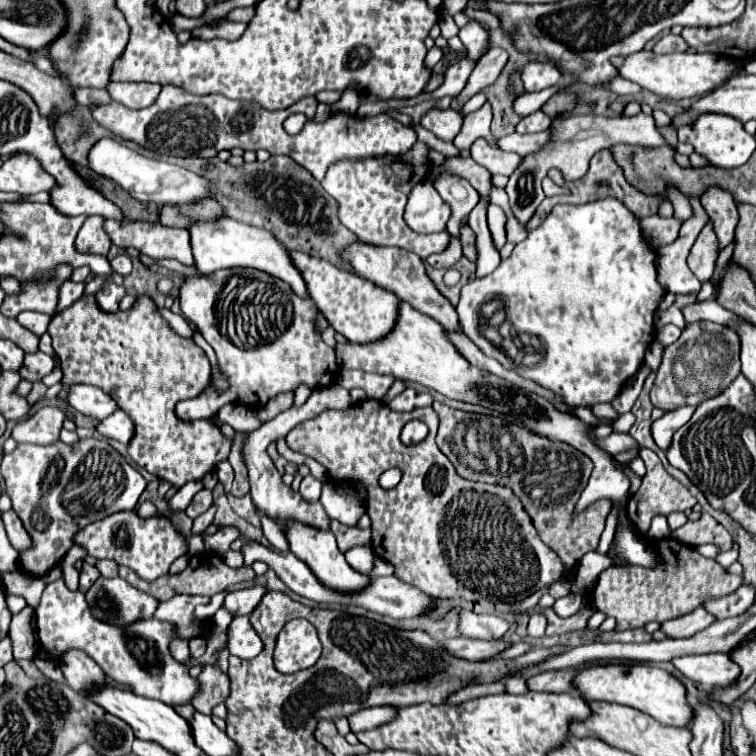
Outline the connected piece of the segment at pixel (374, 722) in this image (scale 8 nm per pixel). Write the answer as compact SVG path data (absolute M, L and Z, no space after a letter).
M380 706L380 708L364 708L352 716L348 716L350 722L350 730L354 734L362 732L362 730L372 730L378 728L386 722L392 722L396 718L396 706Z

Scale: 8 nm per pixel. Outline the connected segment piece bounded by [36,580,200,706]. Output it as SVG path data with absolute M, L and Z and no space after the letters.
M56 580L46 586L40 606L36 608L36 632L50 658L60 660L64 652L80 650L88 654L110 680L118 686L130 688L138 696L160 700L168 706L180 706L190 704L196 690L200 690L200 682L188 674L188 666L176 662L170 654L170 642L180 638L172 624L152 616L148 620L136 620L136 624L128 624L128 628L116 628L114 624L96 620L84 594L68 590L64 580Z

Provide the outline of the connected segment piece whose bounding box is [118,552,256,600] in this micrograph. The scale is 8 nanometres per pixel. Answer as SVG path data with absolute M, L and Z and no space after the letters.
M202 552L198 556L192 556L184 572L180 572L180 574L166 574L166 576L160 576L160 580L152 580L152 582L140 580L130 568L124 568L124 566L120 566L118 574L120 574L120 578L124 578L132 586L136 586L138 590L142 590L146 594L152 594L158 600L168 600L174 594L206 594L206 596L214 596L216 592L224 592L230 584L250 582L250 580L256 578L252 566L242 566L242 568L234 570L234 568L226 566L224 560L218 554L212 554L212 552Z

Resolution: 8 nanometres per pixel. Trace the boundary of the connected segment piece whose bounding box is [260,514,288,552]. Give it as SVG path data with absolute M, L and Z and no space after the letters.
M260 514L260 518L262 518L262 530L264 530L264 536L268 538L268 542L270 542L276 550L280 550L280 552L288 552L288 538L284 536L282 528L280 528L274 520L270 520L268 516L264 516L264 514Z

